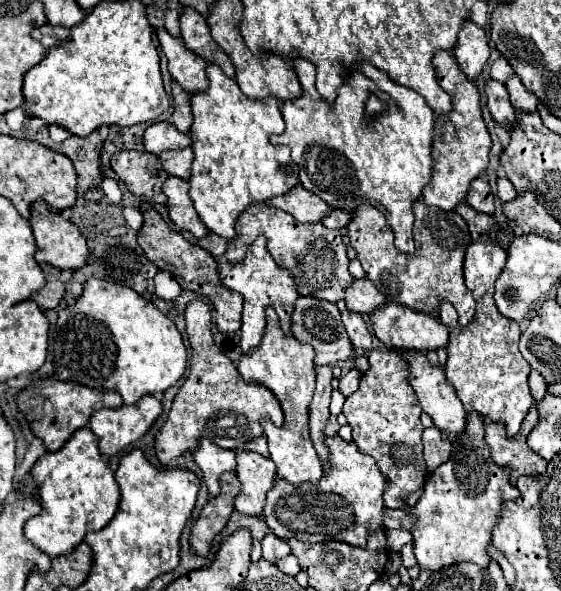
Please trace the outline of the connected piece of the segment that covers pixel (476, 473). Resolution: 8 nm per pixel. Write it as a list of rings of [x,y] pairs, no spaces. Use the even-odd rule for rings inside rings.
[[[476,411],[468,413],[466,429],[462,431],[462,435],[456,441],[452,441],[450,459],[446,463],[442,463],[428,477],[428,481],[422,487],[422,497],[418,499],[418,503],[412,509],[408,509],[408,513],[416,517],[412,535],[414,535],[414,555],[418,559],[418,567],[428,569],[428,571],[438,571],[440,567],[448,567],[448,565],[460,563],[460,561],[472,561],[478,567],[488,567],[490,557],[486,555],[486,547],[492,537],[492,527],[498,519],[502,503],[508,499],[516,499],[516,497],[518,497],[518,489],[510,483],[508,467],[496,465],[490,457],[490,447],[484,441],[482,417]]]

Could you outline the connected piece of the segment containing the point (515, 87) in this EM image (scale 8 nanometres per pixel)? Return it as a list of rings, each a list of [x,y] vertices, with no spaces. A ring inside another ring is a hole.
[[[510,75],[504,85],[508,89],[510,103],[514,105],[516,111],[536,111],[536,105],[538,105],[536,95],[526,91],[526,87],[522,85],[522,81],[516,75]]]

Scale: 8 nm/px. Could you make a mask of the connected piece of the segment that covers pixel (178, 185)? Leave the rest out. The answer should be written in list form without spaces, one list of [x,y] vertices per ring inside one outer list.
[[[168,177],[162,185],[162,193],[168,197],[166,201],[168,215],[178,229],[190,231],[196,239],[208,233],[208,229],[204,227],[204,223],[200,223],[200,217],[192,207],[192,199],[188,195],[188,183],[184,179]]]

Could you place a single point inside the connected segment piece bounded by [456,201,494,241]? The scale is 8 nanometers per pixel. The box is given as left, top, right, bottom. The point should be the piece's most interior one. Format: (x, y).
(478, 223)

